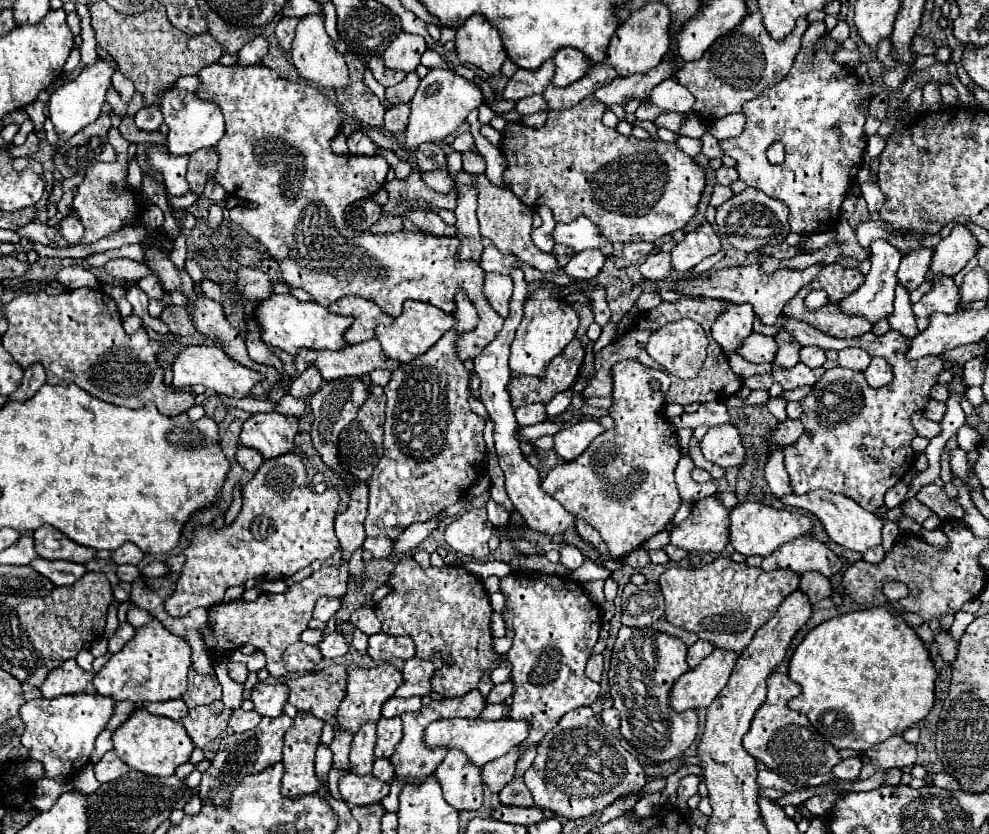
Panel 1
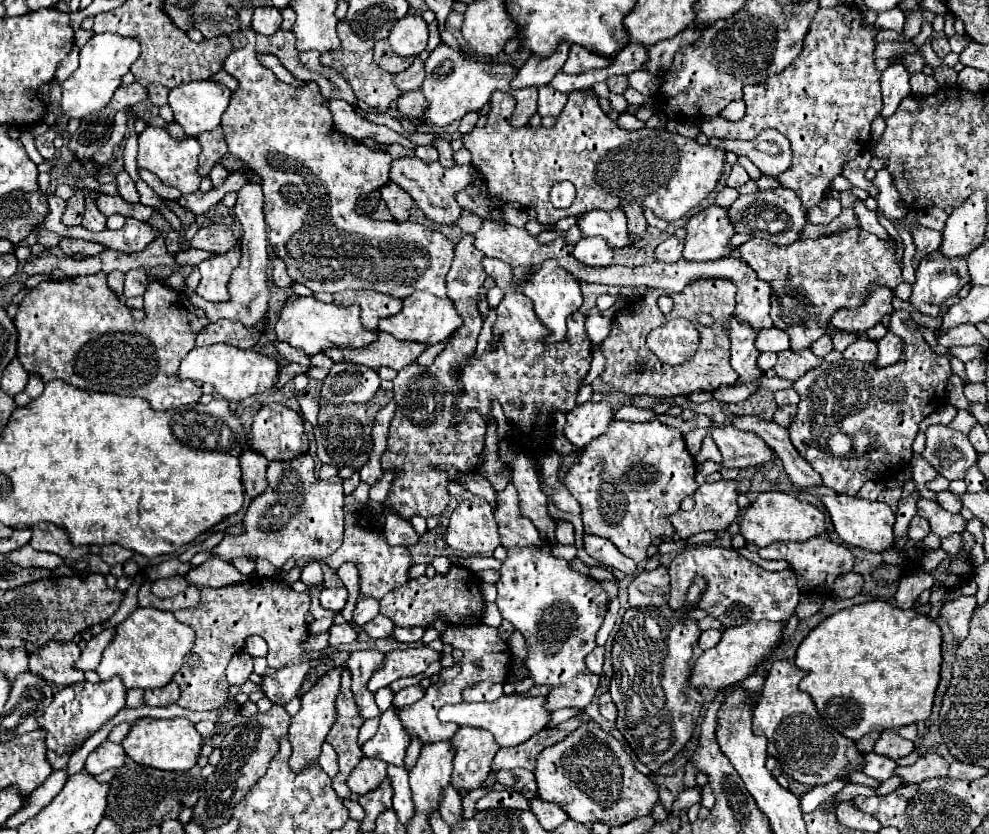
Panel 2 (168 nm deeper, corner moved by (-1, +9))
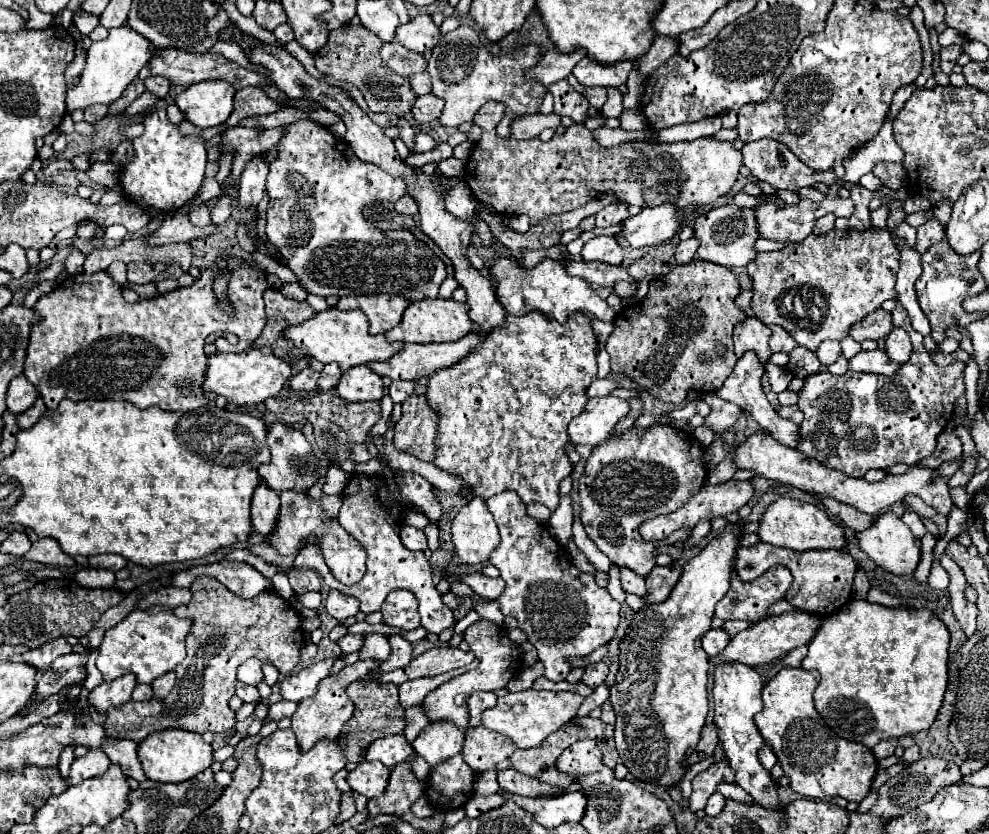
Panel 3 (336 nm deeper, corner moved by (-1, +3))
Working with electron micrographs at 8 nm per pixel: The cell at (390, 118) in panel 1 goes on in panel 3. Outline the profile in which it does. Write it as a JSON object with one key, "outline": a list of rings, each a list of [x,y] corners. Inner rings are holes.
{"outline":[[[425,94],[425,96],[417,96],[411,114],[417,124],[425,124],[437,120],[441,110],[443,110],[443,100],[439,100],[435,94]]]}

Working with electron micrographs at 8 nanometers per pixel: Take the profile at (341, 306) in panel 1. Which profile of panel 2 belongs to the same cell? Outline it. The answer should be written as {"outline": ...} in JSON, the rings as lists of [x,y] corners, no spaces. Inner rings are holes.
{"outline":[[[371,290],[337,292],[333,302],[337,306],[351,306],[351,304],[361,306],[361,322],[367,330],[377,330],[377,322],[381,318],[397,314],[403,306],[403,302],[399,298],[391,298],[387,294],[379,294],[379,292],[371,292]]]}

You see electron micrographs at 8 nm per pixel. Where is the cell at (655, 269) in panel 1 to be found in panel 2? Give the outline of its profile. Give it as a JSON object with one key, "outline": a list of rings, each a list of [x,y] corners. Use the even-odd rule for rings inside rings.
{"outline":[[[671,236],[671,238],[663,240],[655,248],[655,260],[659,260],[659,262],[677,262],[677,260],[681,260],[683,246],[685,246],[685,240],[683,238]]]}

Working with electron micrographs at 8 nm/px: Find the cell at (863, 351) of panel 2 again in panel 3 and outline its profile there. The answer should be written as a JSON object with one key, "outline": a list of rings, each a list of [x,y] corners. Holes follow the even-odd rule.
{"outline":[[[861,350],[857,356],[849,360],[849,370],[869,372],[869,374],[895,374],[899,370],[899,364],[891,362],[883,350],[873,350],[873,352]]]}

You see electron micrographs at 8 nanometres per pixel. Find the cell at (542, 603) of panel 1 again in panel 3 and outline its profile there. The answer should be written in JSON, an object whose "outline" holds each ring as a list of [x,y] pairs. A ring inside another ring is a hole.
{"outline":[[[511,490],[501,492],[499,496],[485,500],[485,504],[489,512],[493,514],[499,534],[501,534],[501,544],[491,552],[491,558],[489,558],[491,564],[501,572],[501,578],[505,580],[505,590],[497,598],[499,610],[503,612],[503,616],[515,618],[519,622],[519,628],[527,634],[527,640],[537,648],[539,662],[545,668],[543,676],[547,680],[561,682],[573,670],[573,666],[569,664],[569,658],[585,658],[595,648],[599,648],[601,644],[609,642],[615,636],[621,604],[611,598],[607,588],[597,586],[591,574],[585,574],[575,568],[575,564],[567,558],[565,548],[561,548],[559,542],[553,540],[549,528],[545,528],[543,524],[527,516],[525,504],[523,500],[519,500],[515,492]]]}

